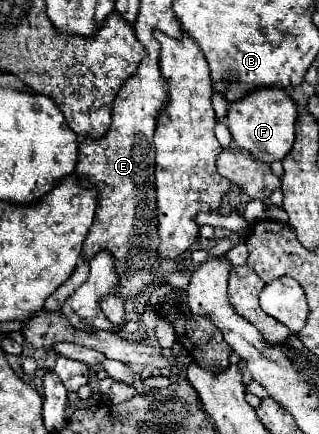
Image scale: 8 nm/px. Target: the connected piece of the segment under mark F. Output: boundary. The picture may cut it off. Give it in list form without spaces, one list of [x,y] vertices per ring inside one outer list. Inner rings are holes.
[[[256,89],[244,99],[230,103],[226,127],[232,133],[234,143],[258,157],[264,163],[282,161],[294,145],[294,125],[298,121],[298,109],[292,97],[282,89]]]

